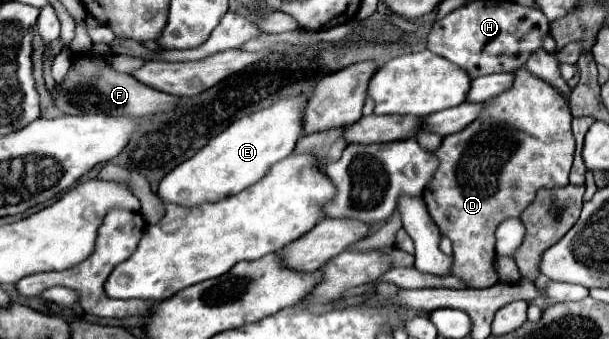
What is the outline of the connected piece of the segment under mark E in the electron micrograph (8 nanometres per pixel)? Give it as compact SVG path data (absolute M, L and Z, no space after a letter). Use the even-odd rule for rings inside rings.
M304 94L288 96L266 110L258 110L256 114L232 122L232 126L212 138L208 146L198 150L192 158L176 166L176 170L168 172L160 180L156 194L162 204L178 204L192 208L208 202L220 202L256 184L274 162L292 154L298 138L302 136L304 102Z

